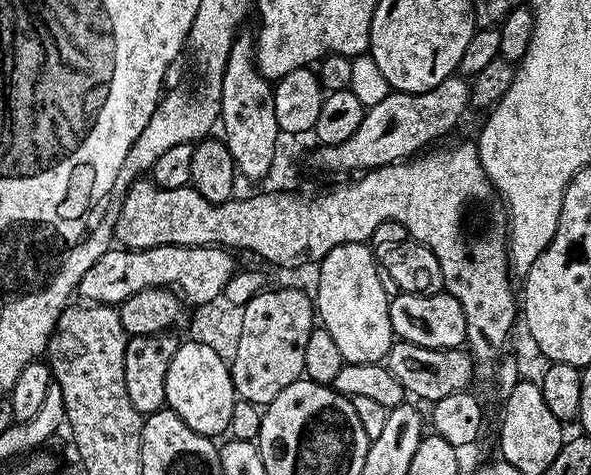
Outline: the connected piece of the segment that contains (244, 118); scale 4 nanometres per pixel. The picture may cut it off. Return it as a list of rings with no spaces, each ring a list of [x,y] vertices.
[[[246,30],[240,31],[231,44],[231,52],[227,56],[227,68],[223,72],[221,81],[221,116],[220,129],[225,129],[223,141],[233,157],[233,163],[237,166],[238,173],[250,180],[264,180],[271,169],[271,162],[275,153],[275,138],[281,128],[276,123],[276,104],[273,99],[274,87],[270,79],[264,78],[257,67],[257,51],[255,49],[254,35]]]

